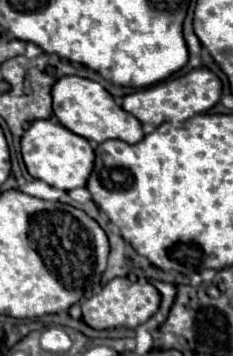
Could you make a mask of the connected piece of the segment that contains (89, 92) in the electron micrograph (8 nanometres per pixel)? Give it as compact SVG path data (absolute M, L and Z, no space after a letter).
M84 77L58 79L58 83L54 83L52 87L52 109L66 129L96 143L102 143L106 139L122 139L126 143L138 143L144 137L140 121L134 119L134 115L130 115L128 111L124 111L120 105L116 105L114 97L92 79Z

